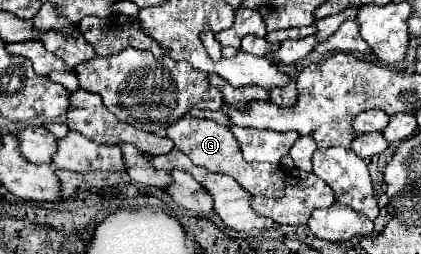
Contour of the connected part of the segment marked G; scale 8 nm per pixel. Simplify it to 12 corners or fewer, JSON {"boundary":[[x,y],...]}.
{"boundary":[[184,115],[166,135],[250,195],[282,197],[286,171],[248,163],[228,127]]}

